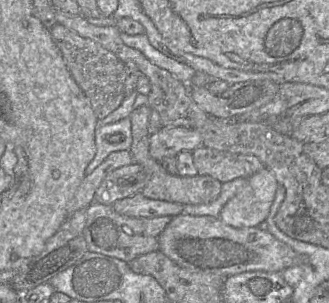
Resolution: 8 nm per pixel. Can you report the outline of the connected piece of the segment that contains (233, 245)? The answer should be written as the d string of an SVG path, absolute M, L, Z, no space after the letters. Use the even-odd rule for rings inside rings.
M180 214L159 235L159 250L175 263L194 272L232 276L249 271L281 272L301 263L300 255L256 227L234 228L218 217Z

